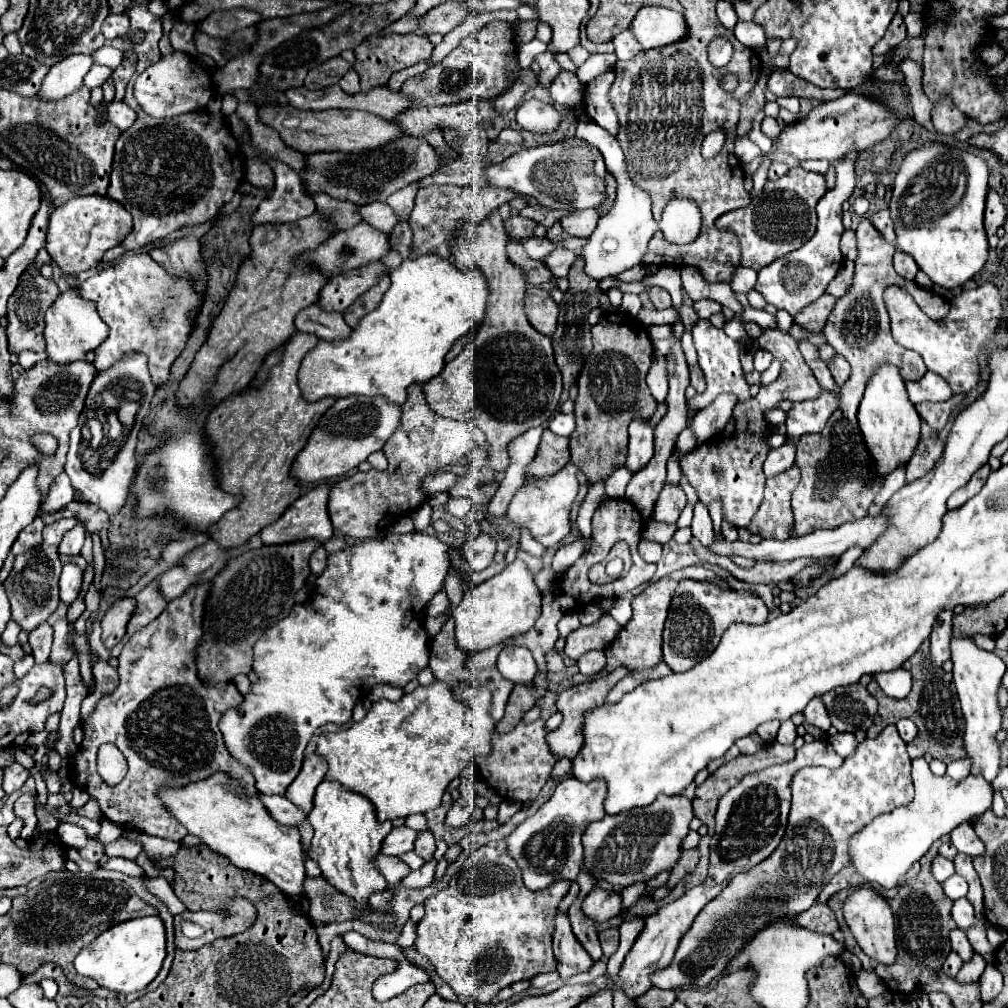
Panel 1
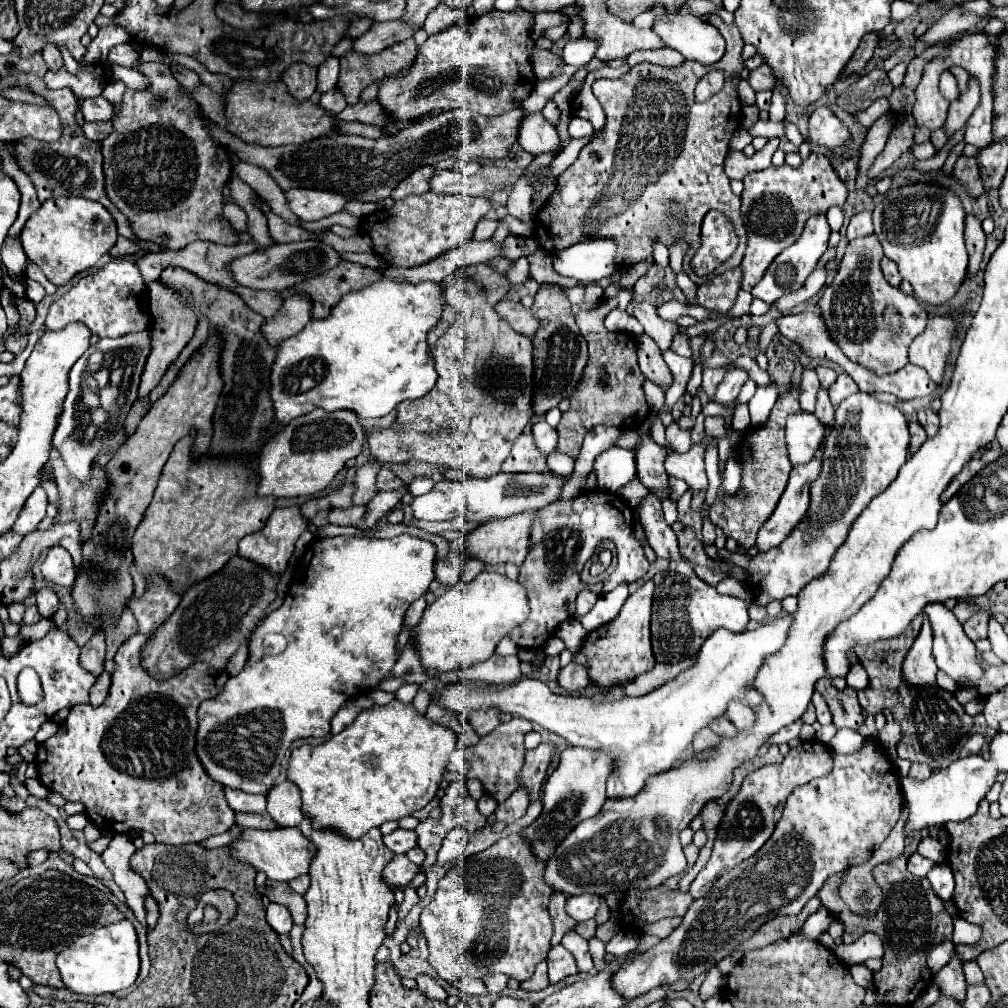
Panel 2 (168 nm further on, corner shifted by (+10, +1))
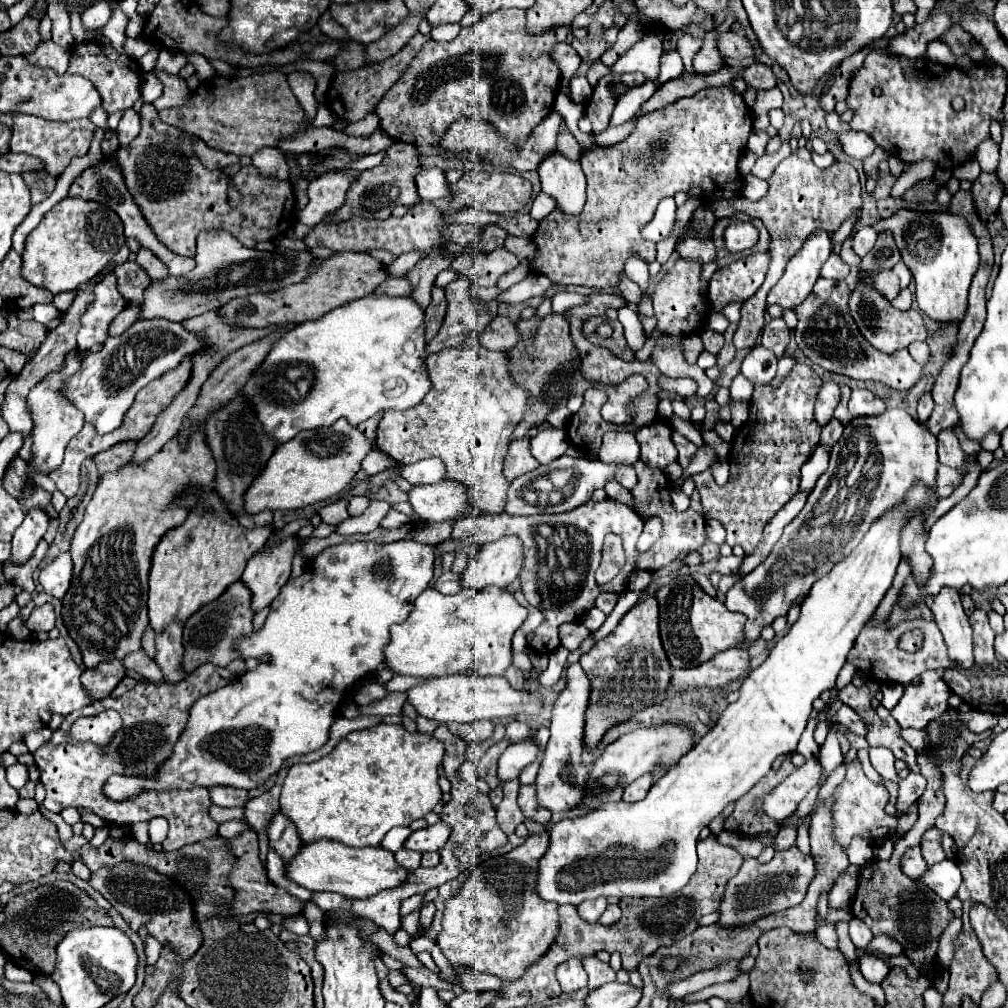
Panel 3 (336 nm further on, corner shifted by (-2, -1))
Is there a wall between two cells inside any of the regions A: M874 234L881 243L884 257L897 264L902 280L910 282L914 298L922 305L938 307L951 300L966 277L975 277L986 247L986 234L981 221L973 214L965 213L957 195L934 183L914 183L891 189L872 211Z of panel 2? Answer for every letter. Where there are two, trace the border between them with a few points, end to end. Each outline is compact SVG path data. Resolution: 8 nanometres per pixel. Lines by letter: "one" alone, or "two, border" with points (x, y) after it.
A: two, border (966, 214), (963, 231), (963, 240), (967, 253), (966, 276)

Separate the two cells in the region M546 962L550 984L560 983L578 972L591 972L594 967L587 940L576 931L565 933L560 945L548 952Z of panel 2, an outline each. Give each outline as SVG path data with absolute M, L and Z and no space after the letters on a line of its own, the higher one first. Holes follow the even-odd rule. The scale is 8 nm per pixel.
M576 931L566 932L560 945L573 955L578 972L591 972L593 960L589 952L587 940L582 938Z
M562 945L554 946L546 956L548 964L548 981L550 984L560 983L564 978L578 973L573 955Z

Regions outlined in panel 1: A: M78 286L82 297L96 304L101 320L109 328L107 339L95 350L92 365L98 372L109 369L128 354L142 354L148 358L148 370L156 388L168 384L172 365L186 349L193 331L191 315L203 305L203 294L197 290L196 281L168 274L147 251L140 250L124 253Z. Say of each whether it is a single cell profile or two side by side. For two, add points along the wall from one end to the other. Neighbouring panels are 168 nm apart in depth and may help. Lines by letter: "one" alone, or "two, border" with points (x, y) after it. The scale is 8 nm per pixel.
A: one

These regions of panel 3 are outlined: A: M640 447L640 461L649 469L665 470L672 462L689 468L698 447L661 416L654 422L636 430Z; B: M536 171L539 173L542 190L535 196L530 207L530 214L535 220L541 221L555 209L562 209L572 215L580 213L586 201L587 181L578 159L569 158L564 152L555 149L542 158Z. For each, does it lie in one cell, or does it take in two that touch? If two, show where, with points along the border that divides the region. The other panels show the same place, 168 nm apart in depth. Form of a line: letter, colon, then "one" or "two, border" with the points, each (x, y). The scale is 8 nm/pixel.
A: two, border (670, 425), (670, 436), (677, 450), (678, 460)
B: two, border (542, 188), (553, 197), (558, 208)

